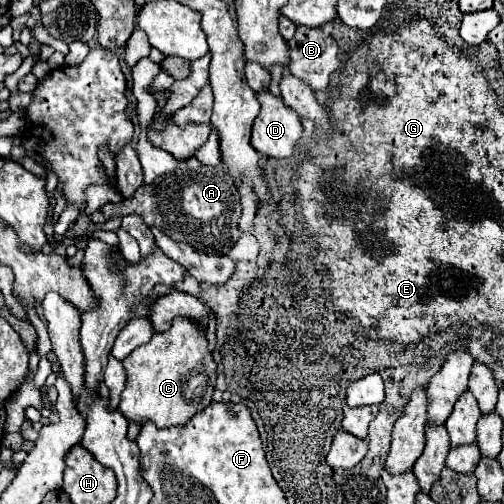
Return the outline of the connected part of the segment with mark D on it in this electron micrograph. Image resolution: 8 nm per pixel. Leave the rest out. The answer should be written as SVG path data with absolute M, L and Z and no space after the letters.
M269 90L259 92L257 100L261 104L261 112L253 124L251 146L263 156L289 158L303 132L299 114L285 106L281 96L271 94Z

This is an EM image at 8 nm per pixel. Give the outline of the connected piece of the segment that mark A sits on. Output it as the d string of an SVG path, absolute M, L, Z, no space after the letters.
M199 168L193 172L173 172L141 186L131 200L105 204L91 214L93 224L105 224L113 218L139 214L147 226L159 226L169 238L187 242L205 254L227 254L239 240L241 202L233 178L221 168Z

